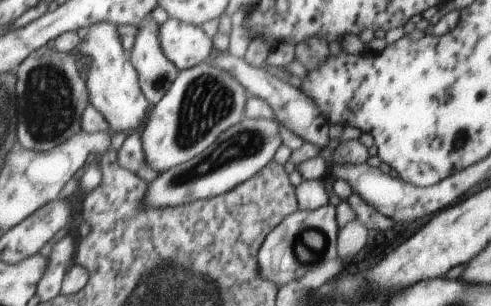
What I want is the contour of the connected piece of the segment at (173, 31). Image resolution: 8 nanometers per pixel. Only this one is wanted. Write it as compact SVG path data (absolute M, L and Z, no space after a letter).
M168 18L161 26L161 43L166 56L181 70L195 67L217 54L212 37L199 26Z

